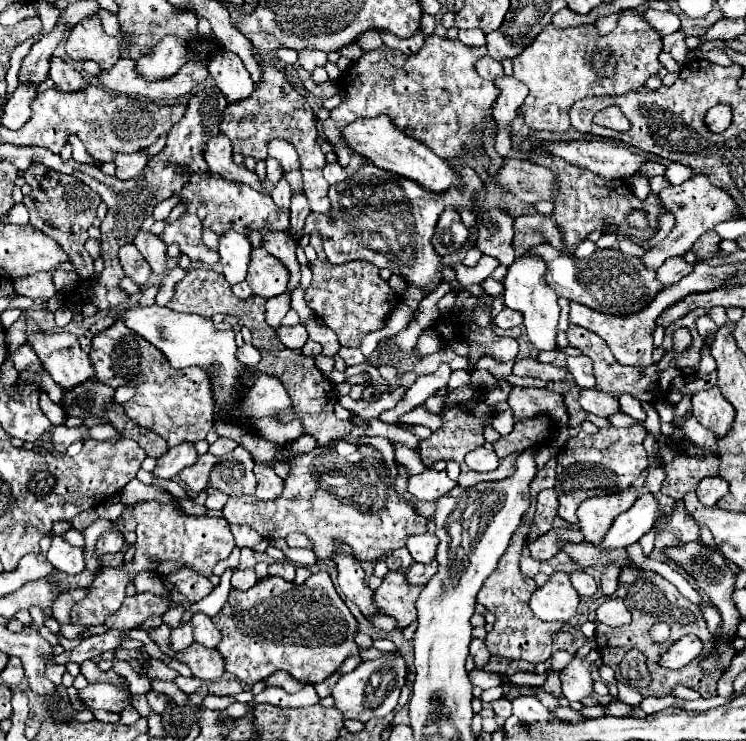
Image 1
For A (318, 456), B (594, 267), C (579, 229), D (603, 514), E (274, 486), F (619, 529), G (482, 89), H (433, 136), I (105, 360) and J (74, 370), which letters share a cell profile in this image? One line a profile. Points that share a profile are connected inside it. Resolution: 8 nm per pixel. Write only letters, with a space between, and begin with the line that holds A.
A
B
C
D
E
F
G H
I
J

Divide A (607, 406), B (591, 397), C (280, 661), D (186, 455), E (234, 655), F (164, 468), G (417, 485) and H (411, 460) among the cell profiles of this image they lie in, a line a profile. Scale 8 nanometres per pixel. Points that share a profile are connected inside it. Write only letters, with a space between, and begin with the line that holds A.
A B
C E
D F
G
H

